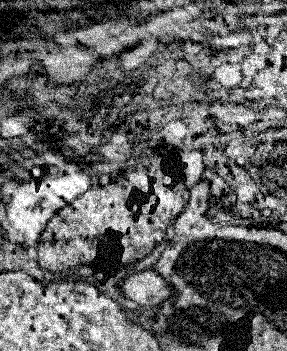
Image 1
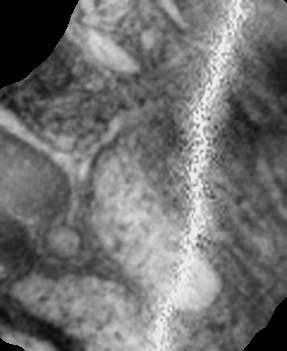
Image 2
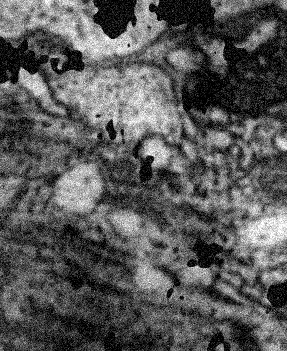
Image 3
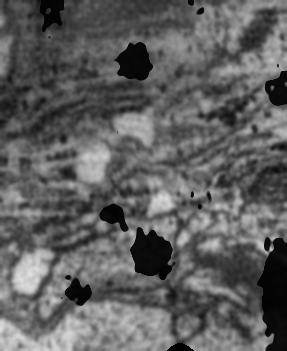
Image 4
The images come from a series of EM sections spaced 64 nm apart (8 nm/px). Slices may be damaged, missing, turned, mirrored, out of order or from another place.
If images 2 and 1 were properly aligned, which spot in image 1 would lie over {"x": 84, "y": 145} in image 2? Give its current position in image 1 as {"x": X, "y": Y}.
{"x": 202, "y": 207}

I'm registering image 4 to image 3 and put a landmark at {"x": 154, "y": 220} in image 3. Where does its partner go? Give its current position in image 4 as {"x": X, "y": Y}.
{"x": 154, "y": 136}

